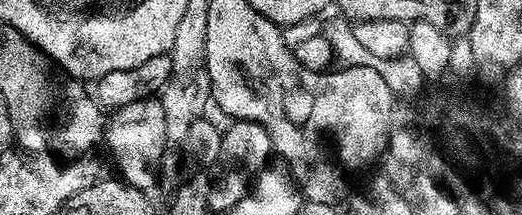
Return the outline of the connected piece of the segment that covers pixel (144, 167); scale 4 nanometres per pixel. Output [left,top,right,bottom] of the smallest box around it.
[107,97,169,191]

